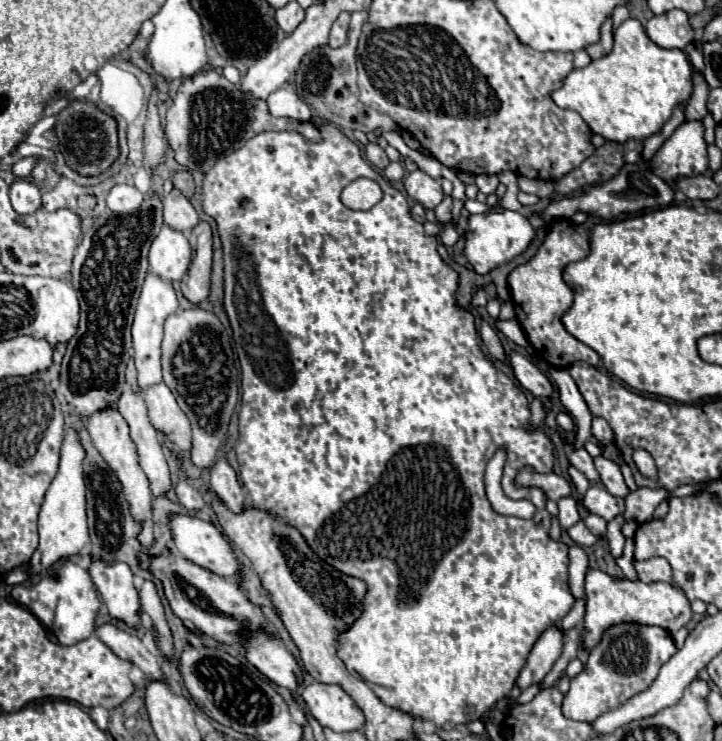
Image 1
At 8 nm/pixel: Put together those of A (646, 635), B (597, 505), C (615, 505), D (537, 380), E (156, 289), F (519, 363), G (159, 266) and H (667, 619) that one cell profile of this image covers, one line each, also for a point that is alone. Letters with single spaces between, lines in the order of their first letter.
A
B C
D F
E
G
H

